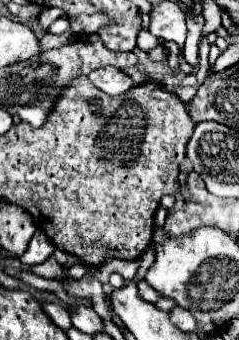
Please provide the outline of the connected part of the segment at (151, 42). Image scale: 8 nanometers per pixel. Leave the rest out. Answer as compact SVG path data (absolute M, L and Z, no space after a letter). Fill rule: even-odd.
M141 30L137 36L136 47L139 49L148 52L154 49L158 44L158 39L150 34L150 32ZM147 33L147 36L146 36Z

